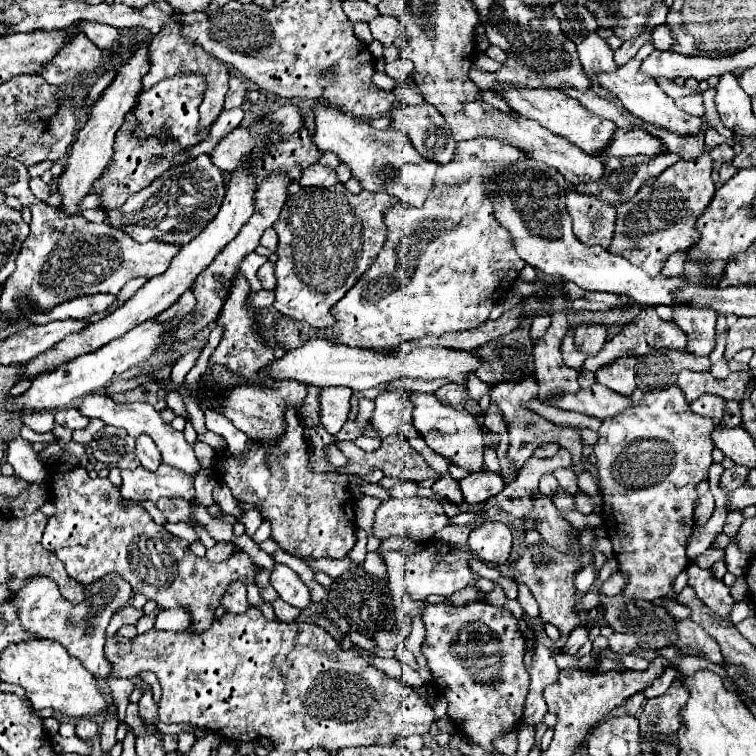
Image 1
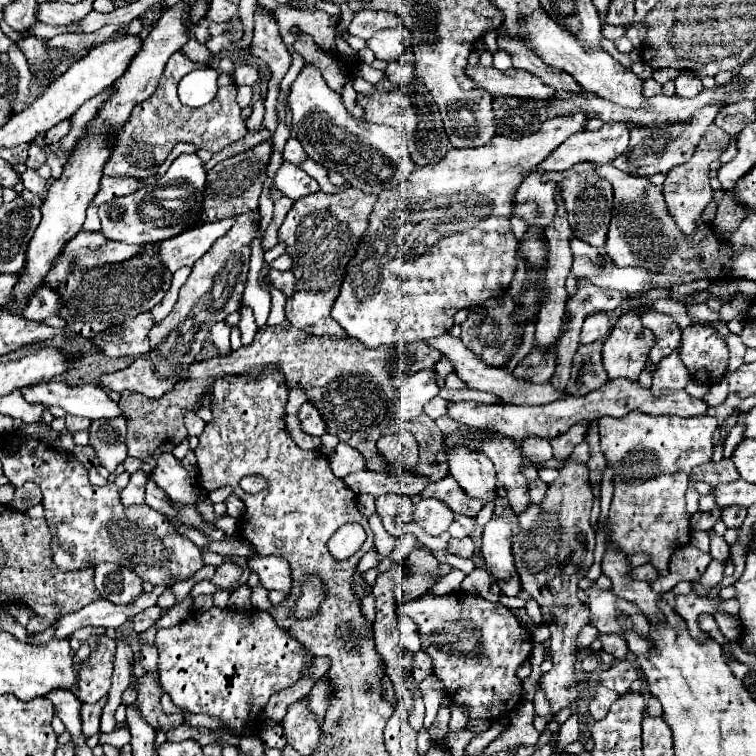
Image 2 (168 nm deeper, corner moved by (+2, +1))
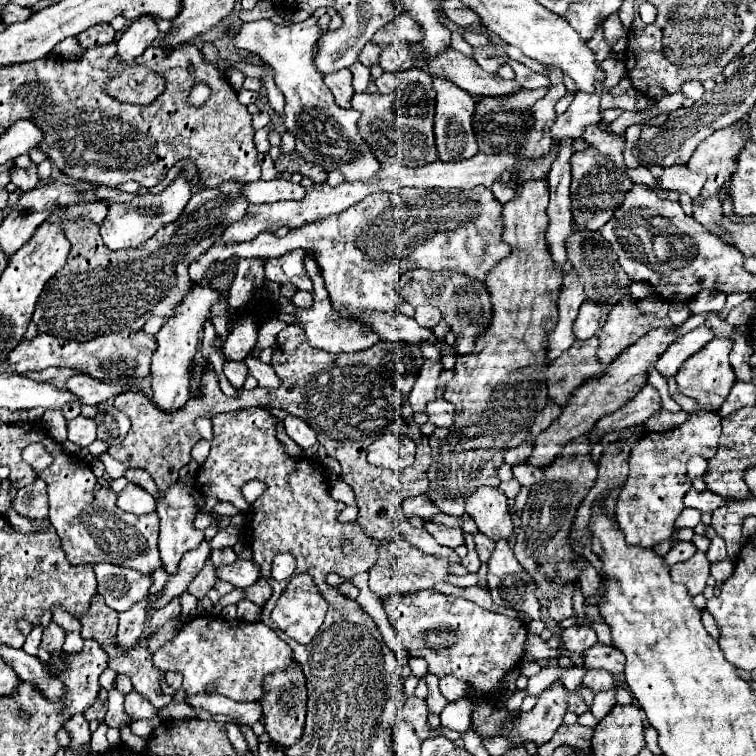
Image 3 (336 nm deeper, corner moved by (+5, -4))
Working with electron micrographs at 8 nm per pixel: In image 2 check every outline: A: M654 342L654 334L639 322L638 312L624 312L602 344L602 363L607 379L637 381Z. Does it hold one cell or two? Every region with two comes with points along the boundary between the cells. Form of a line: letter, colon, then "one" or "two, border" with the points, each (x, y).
A: one

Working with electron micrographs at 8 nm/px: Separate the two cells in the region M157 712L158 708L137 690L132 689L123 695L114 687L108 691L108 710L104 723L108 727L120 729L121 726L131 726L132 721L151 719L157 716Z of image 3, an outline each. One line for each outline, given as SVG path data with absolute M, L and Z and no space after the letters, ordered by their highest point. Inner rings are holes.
M115 687L108 691L108 710L104 723L108 727L117 729L132 724L131 717L127 715L127 711L124 709L124 695Z
M135 689L124 695L124 709L126 709L127 715L131 717L132 721L151 719L153 716L157 716L158 712L158 708L155 708L146 696L142 696Z

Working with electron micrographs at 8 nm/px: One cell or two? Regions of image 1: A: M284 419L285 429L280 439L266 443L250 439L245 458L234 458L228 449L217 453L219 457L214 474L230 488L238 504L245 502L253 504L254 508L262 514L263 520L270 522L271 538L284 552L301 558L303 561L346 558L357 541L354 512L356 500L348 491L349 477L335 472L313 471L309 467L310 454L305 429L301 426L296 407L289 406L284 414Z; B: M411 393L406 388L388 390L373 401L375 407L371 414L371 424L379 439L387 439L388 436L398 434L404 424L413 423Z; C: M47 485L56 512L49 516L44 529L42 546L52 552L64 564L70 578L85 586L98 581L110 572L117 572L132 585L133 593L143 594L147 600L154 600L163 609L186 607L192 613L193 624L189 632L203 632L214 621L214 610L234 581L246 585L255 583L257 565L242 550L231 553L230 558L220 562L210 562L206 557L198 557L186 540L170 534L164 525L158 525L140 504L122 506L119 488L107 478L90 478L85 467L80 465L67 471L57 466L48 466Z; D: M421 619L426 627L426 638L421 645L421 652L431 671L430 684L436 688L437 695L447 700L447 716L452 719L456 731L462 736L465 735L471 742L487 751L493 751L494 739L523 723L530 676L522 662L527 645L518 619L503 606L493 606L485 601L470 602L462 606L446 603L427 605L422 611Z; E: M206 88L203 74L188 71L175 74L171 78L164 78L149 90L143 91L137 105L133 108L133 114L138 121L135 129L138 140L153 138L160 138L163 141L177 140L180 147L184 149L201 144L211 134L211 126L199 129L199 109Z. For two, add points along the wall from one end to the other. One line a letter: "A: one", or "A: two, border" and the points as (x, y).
A: one
B: one
C: one
D: one
E: one

